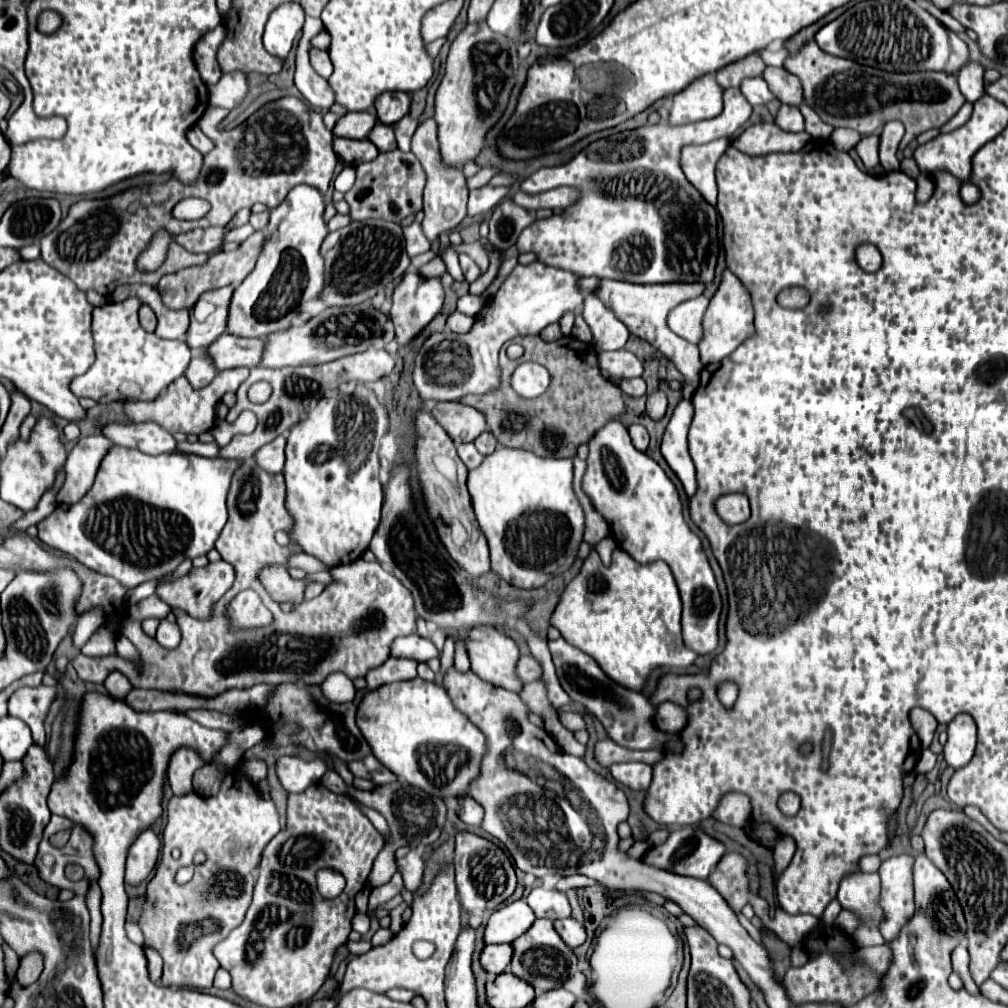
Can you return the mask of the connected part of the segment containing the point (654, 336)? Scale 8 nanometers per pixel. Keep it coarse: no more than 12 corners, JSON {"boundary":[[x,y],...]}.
{"boundary":[[602,279],[598,295],[632,335],[674,361],[690,400],[700,383],[698,346],[670,331],[674,307],[704,283],[636,285]]}

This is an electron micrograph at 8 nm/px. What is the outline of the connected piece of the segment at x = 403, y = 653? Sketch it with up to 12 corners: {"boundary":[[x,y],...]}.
{"boundary":[[416,633],[392,645],[392,657],[428,661],[440,651]]}

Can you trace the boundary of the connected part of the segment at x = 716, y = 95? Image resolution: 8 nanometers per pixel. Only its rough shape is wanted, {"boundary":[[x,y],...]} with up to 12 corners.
{"boundary":[[712,75],[674,95],[670,125],[712,119],[722,89]]}

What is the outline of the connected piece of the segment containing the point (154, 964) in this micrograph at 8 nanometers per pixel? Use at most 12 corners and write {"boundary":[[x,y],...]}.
{"boundary":[[146,949],[150,979],[160,983],[162,959],[152,949]]}

